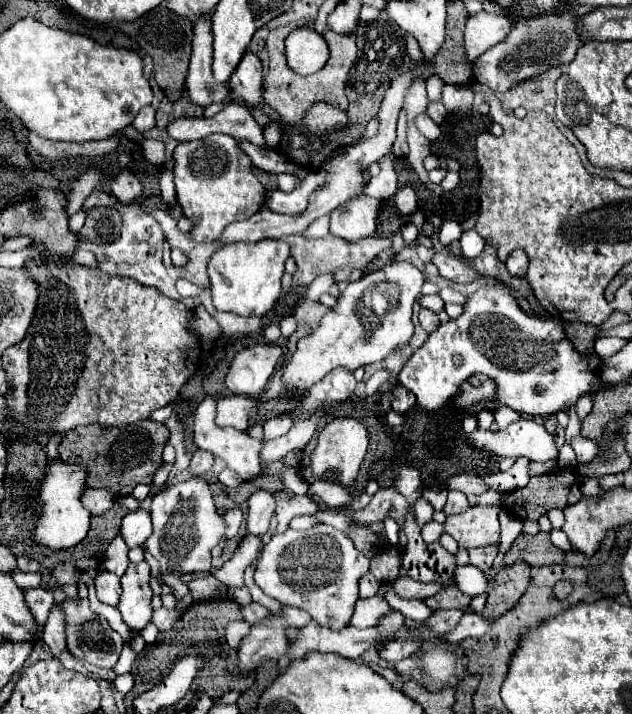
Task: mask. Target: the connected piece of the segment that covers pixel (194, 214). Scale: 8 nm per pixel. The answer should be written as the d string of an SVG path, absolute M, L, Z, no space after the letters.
M210 134L202 140L180 142L174 150L174 160L176 196L184 216L196 220L196 226L190 232L196 242L212 244L226 224L248 220L262 208L266 190L254 176L250 158L240 150L234 138L226 134Z

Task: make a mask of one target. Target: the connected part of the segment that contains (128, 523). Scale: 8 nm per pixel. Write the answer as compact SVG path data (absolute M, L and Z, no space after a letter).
M146 510L130 512L130 514L124 516L120 534L126 540L128 548L142 546L148 540L150 532L152 532L152 520L150 520L150 514Z

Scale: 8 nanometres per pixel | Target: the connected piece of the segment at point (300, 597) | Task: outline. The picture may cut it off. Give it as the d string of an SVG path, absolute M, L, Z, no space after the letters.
M318 524L310 530L286 530L270 538L262 550L254 580L260 590L286 606L306 610L318 624L342 630L350 624L358 600L358 580L368 572L368 558L340 530Z

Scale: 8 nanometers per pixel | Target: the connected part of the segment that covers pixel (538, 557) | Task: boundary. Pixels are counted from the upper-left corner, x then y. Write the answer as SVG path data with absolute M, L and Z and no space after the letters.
M540 532L536 536L520 534L504 556L506 566L512 566L516 560L526 562L528 566L550 566L550 564L562 564L564 552L550 542L548 532Z

